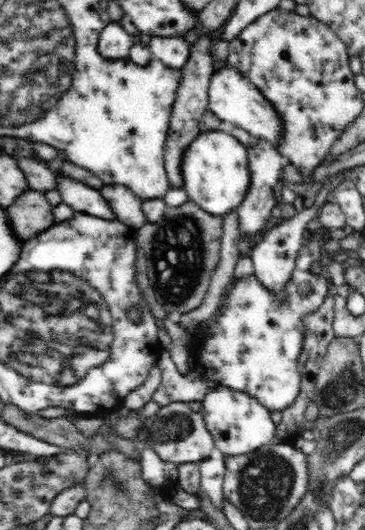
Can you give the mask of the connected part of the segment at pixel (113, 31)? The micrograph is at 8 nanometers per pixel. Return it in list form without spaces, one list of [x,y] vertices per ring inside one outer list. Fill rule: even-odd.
[[[119,21],[108,23],[98,38],[98,53],[112,61],[128,58],[130,48],[134,46],[132,35],[128,34]]]

